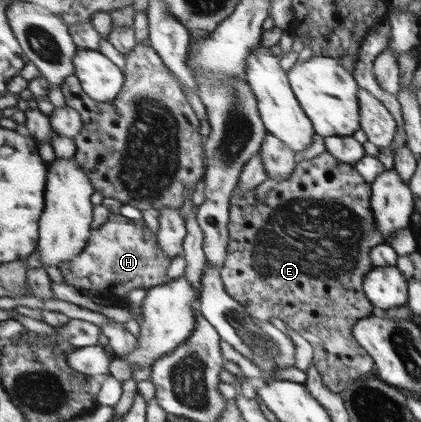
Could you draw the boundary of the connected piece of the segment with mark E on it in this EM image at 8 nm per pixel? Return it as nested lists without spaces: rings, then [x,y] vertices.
[[[326,151],[316,158],[298,163],[294,174],[290,176],[290,179],[284,180],[284,182],[278,182],[269,178],[262,186],[258,186],[256,190],[248,193],[241,193],[241,191],[240,185],[238,185],[233,192],[232,200],[230,200],[232,208],[229,224],[231,240],[227,249],[227,262],[221,269],[224,288],[226,288],[226,292],[230,296],[236,298],[246,309],[249,309],[249,312],[258,323],[268,322],[272,317],[277,317],[285,325],[301,333],[315,347],[313,364],[323,375],[323,381],[330,388],[330,391],[340,395],[352,382],[358,378],[366,377],[366,373],[370,373],[374,369],[374,358],[360,345],[360,342],[353,334],[353,327],[359,323],[360,319],[370,317],[375,313],[376,307],[364,291],[364,279],[367,278],[368,273],[372,272],[372,269],[375,267],[371,260],[372,250],[377,245],[386,243],[386,239],[382,237],[377,227],[378,222],[376,222],[375,213],[371,205],[373,196],[372,184],[368,183],[354,166],[340,162],[340,160],[336,159],[336,156]]]

